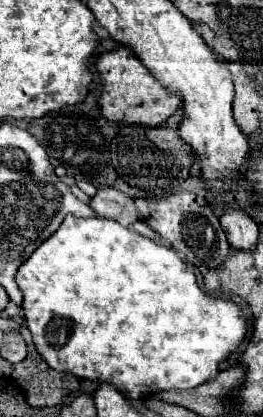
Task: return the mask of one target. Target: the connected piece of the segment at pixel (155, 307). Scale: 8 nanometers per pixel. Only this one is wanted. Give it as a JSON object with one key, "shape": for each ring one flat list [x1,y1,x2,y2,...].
{"shape":[[68,215,62,225,58,227,58,231,54,235,50,235,16,271,16,283,22,289,22,309,24,309,24,319,28,329,32,331,34,337,34,345,38,349,38,353,44,357,44,361,58,371,66,371,72,373,76,377,82,379,90,379,90,381,104,381,104,383,112,383,114,387,118,387,120,391,130,393,132,399,146,399,150,395,154,395,154,391,168,391,168,389,194,389,198,385,202,385,204,381,216,377,220,363,242,343,244,335,246,335,246,319,240,311,238,305,234,305,232,301,226,299,218,299,218,297,208,297,196,283,196,275,194,271,178,257,178,253,172,247,160,245,148,237,138,235,136,231,122,227,120,223,112,221,112,219,100,219,100,217,90,217,90,219,76,219,72,215]]}

